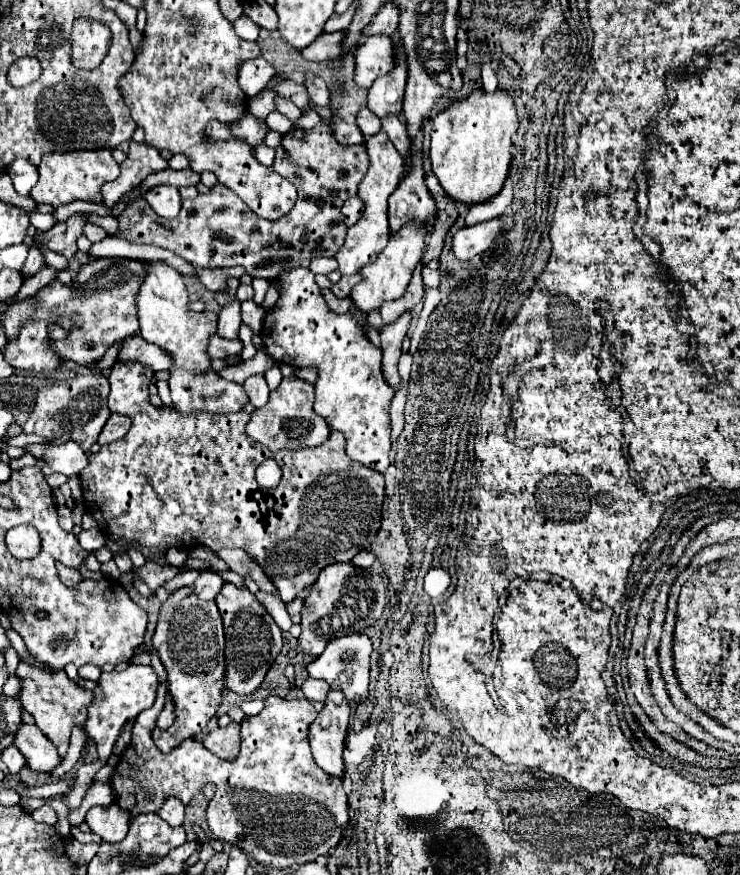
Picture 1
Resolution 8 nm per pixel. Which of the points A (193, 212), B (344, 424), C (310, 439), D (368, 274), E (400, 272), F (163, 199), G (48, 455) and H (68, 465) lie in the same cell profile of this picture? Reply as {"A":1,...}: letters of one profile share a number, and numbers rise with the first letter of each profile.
{"A":1,"B":2,"C":3,"D":4,"E":4,"F":5,"G":6,"H":6}

